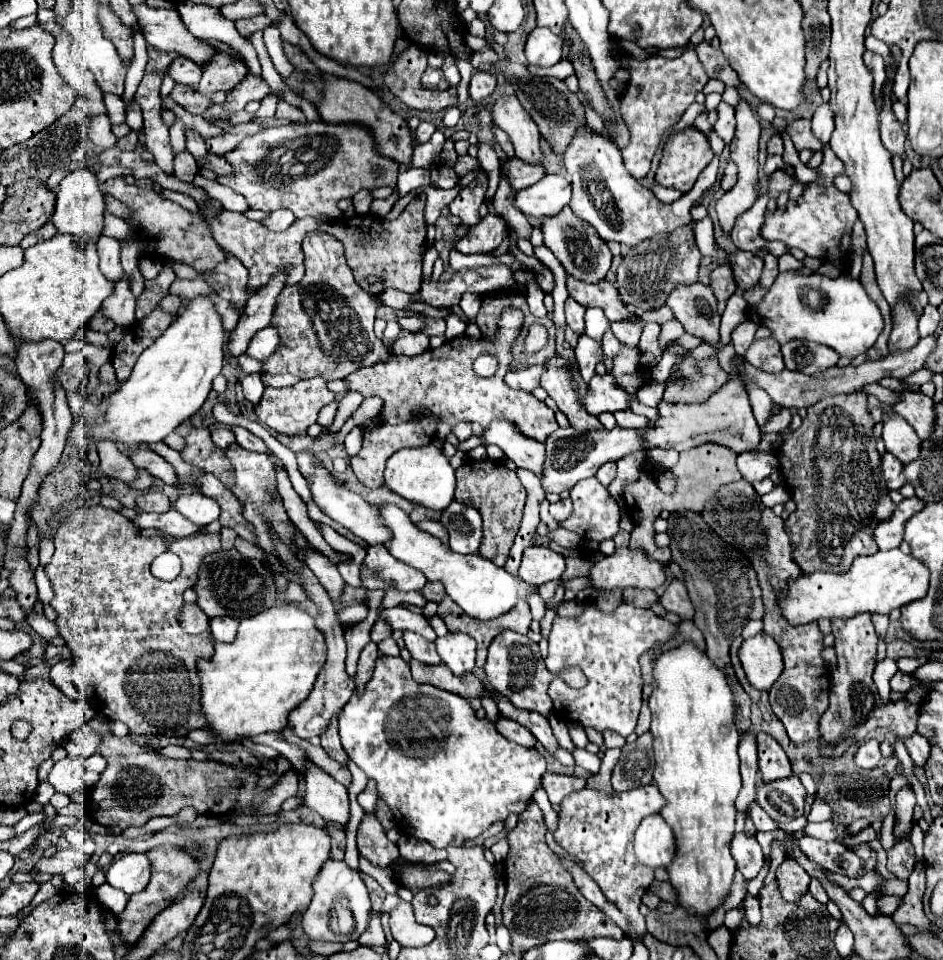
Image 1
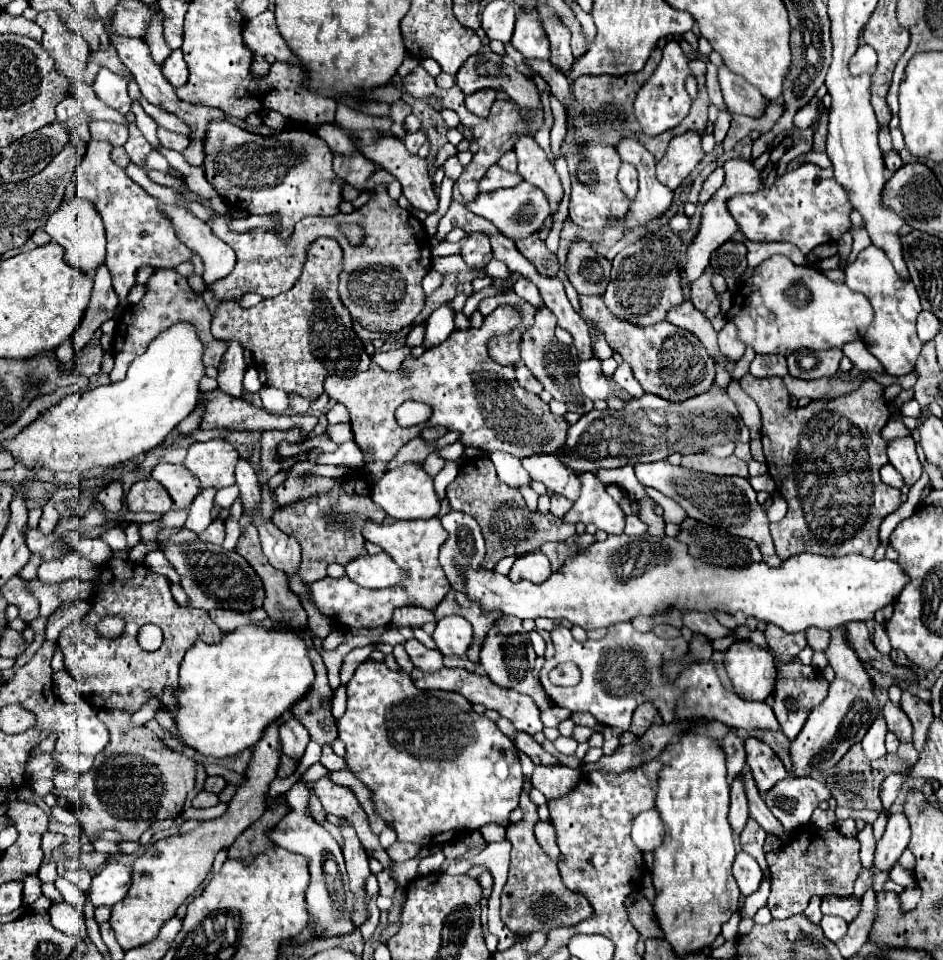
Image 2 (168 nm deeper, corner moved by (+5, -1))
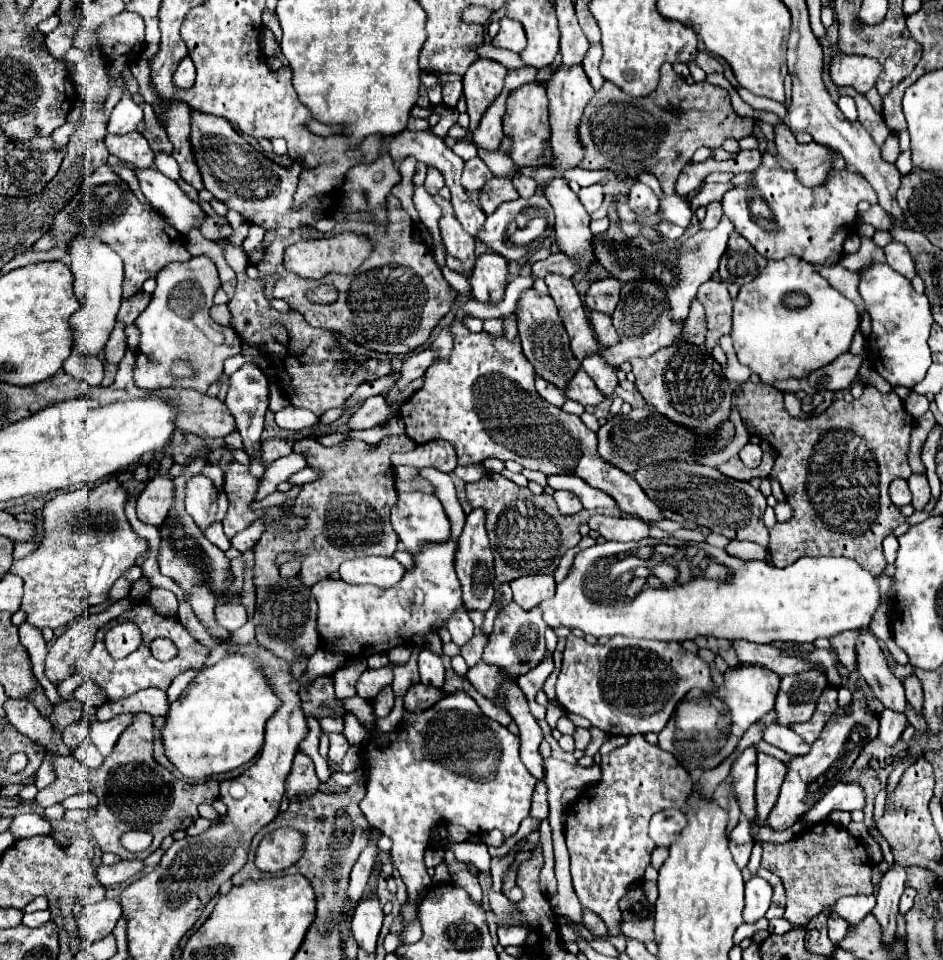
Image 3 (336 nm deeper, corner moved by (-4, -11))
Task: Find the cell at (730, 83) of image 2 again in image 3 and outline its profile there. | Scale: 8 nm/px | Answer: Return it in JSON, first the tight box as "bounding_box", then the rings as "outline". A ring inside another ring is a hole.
{"bounding_box":[773,123,833,187],"outline":[[[777,123],[773,129],[775,129],[777,153],[793,165],[797,179],[807,187],[823,183],[827,173],[831,171],[833,151],[823,145],[817,145],[815,141],[799,145],[789,127],[785,127],[783,123]]]}

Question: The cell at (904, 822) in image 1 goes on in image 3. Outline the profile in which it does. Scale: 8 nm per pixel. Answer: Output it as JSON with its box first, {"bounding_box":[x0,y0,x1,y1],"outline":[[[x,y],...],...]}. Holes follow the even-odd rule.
{"bounding_box":[873,861,905,943],"outline":[[[893,861],[887,869],[887,873],[881,879],[881,889],[875,895],[877,905],[873,909],[873,915],[881,923],[885,931],[885,943],[891,943],[895,937],[895,915],[899,909],[899,897],[905,889],[905,867],[897,861]]]}

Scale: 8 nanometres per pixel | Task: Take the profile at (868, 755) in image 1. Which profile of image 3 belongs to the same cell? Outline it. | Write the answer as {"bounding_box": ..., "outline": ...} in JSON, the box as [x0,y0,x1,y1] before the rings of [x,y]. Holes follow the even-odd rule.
{"bounding_box":[879,709,907,747],"outline":[[[885,709],[881,715],[879,715],[879,721],[881,721],[881,727],[879,727],[879,739],[883,745],[891,747],[895,745],[899,739],[901,739],[901,733],[907,725],[907,719],[903,713],[895,713],[891,709]]]}

